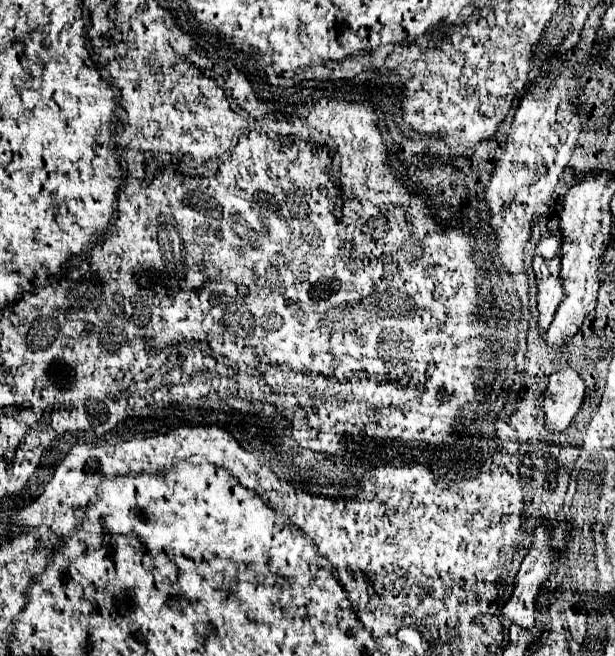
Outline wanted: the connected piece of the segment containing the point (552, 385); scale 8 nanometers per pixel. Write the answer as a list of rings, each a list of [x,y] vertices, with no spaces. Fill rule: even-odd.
[[[566,366],[550,376],[544,398],[544,428],[550,436],[562,434],[574,422],[586,394],[584,380],[578,370]]]

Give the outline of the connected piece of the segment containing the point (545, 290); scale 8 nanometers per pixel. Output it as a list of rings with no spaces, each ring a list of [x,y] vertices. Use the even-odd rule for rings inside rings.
[[[534,256],[534,274],[538,280],[538,326],[544,332],[554,320],[554,312],[562,302],[562,278],[560,278],[560,260],[562,256],[554,256],[554,260],[542,260],[542,256]]]

